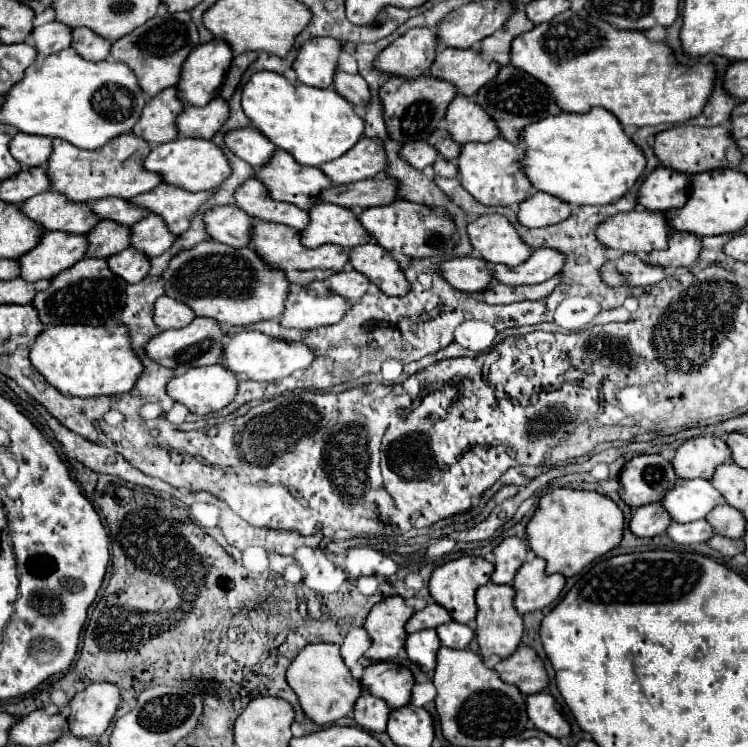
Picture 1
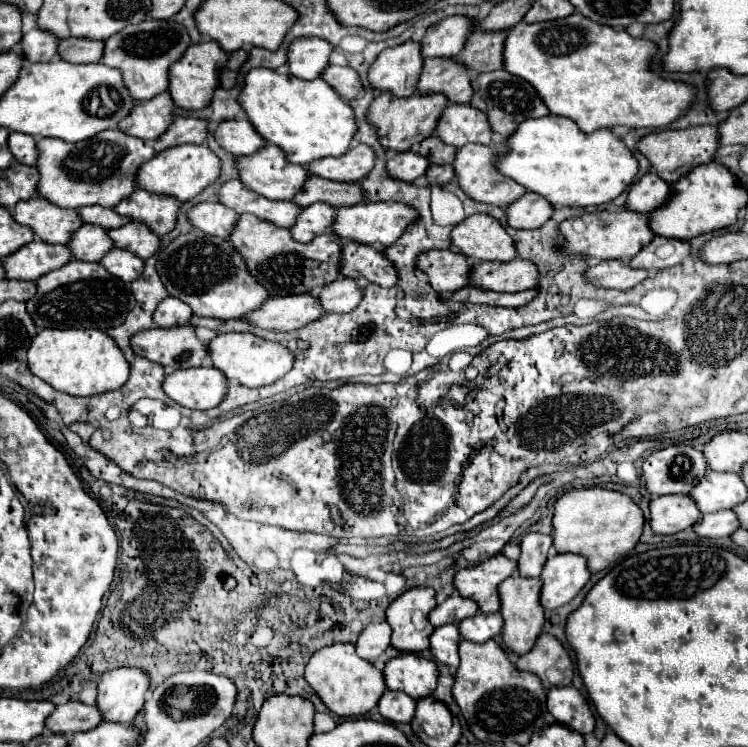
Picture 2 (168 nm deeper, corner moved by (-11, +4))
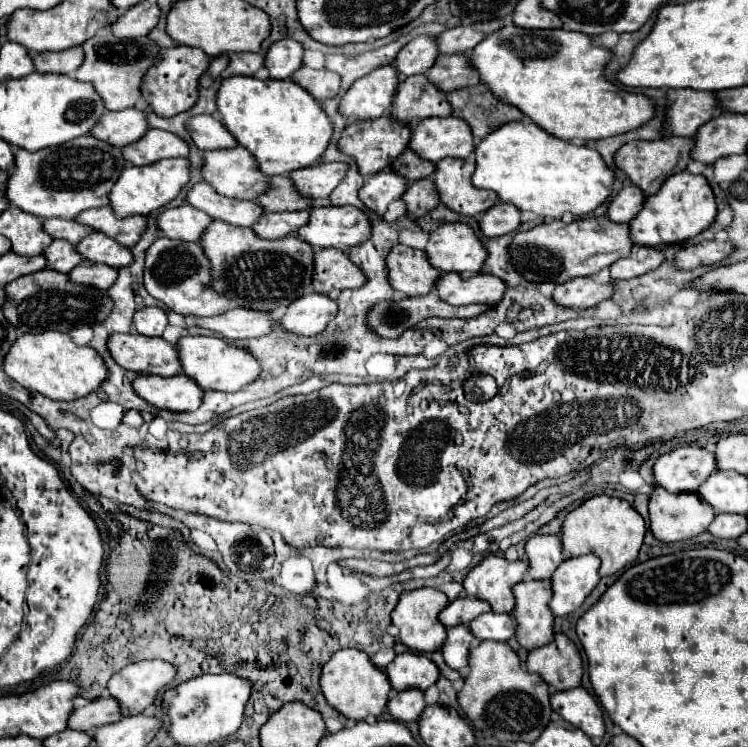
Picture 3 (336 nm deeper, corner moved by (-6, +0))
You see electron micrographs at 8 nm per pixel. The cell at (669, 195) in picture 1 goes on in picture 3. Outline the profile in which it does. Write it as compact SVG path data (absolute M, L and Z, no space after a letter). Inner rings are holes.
M629 184L623 186L619 194L611 200L607 208L607 218L611 218L611 222L629 222L639 214L641 208L643 208L643 194L637 186Z

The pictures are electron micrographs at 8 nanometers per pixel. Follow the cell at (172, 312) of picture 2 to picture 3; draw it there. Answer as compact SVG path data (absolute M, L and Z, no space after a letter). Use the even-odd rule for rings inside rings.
M143 308L133 316L133 328L143 336L161 336L165 326L167 316L161 308Z

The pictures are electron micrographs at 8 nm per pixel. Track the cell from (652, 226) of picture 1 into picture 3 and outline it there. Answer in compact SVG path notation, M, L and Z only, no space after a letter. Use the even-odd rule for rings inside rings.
M607 216L577 218L571 224L551 220L531 230L517 232L509 242L511 266L529 282L557 282L563 284L577 276L593 276L605 266L625 258L631 252L631 238L627 224L615 224Z

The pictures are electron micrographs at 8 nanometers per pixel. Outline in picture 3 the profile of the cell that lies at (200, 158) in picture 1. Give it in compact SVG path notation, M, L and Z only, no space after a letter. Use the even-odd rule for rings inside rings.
M169 158L169 160L159 160L155 164L147 166L127 166L115 186L111 188L111 198L109 206L115 214L115 218L127 218L127 216L137 216L137 214L149 214L165 206L169 200L173 200L181 186L189 182L189 160L187 158Z

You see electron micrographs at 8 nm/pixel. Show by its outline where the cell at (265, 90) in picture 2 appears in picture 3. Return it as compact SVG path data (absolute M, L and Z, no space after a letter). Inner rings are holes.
M251 76L225 78L217 90L217 112L223 116L221 124L233 134L239 146L249 150L265 176L293 172L319 162L333 134L331 122L321 106L311 98L307 90L299 88L293 80L257 80Z

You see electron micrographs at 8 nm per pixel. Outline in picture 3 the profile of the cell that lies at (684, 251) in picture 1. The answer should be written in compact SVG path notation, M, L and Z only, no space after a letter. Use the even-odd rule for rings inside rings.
M633 244L633 250L627 258L621 258L615 264L611 264L611 268L609 268L611 278L613 280L629 280L629 278L641 276L649 270L655 270L663 262L663 258L665 256L655 248Z

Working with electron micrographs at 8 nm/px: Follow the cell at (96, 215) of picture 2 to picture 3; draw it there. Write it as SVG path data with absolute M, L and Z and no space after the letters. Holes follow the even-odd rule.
M49 218L43 220L43 230L47 230L47 234L51 234L51 238L59 238L59 240L67 240L71 244L83 240L91 228L77 224L75 220L63 220L63 218Z

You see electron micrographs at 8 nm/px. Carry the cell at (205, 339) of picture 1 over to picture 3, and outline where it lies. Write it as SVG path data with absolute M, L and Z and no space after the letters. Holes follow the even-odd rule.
M111 334L107 338L111 358L125 370L157 376L175 376L179 372L179 358L175 344L163 338L149 338L141 334Z

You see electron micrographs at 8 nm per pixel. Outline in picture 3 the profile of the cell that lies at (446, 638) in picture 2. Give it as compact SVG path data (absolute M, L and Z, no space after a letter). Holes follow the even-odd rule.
M453 626L447 632L447 642L443 646L443 658L447 662L449 668L453 670L461 670L467 666L467 658L469 658L469 650L475 642L475 636L471 634L469 626Z

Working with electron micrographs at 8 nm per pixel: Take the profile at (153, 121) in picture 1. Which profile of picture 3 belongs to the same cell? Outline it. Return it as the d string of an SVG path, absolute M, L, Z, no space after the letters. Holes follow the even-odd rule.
M125 108L119 112L107 112L95 128L91 130L93 138L99 138L111 146L127 146L137 142L147 132L145 114L137 108Z

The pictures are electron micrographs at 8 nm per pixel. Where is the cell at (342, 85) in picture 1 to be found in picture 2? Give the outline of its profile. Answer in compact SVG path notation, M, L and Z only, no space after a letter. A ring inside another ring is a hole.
M328 66L322 78L346 100L354 100L364 92L360 74L350 66Z

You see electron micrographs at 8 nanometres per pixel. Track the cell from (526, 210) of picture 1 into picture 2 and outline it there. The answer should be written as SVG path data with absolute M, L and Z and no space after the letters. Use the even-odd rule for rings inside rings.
M526 192L524 198L512 202L506 210L508 224L512 228L540 228L554 214L554 206L548 206L540 194Z

